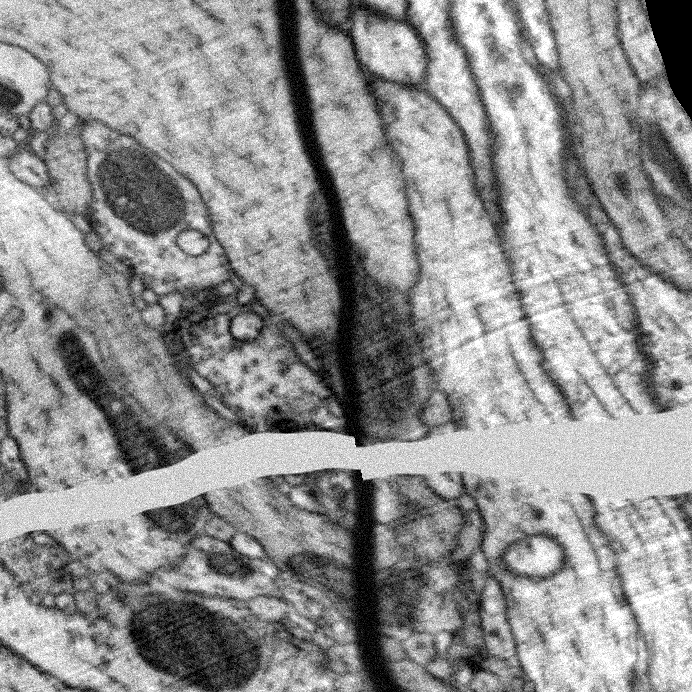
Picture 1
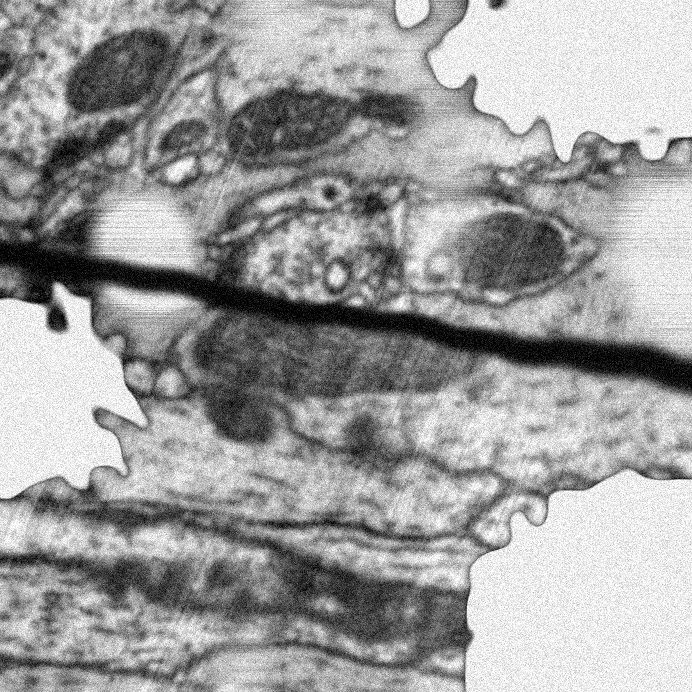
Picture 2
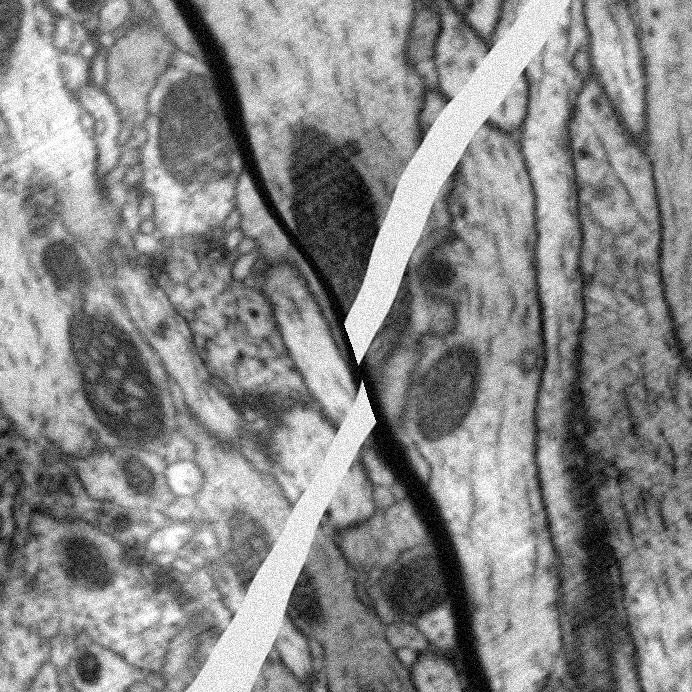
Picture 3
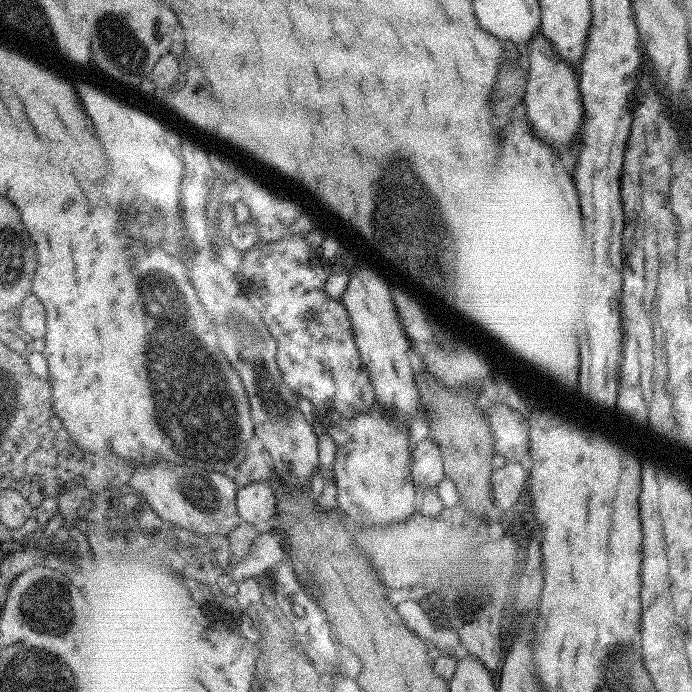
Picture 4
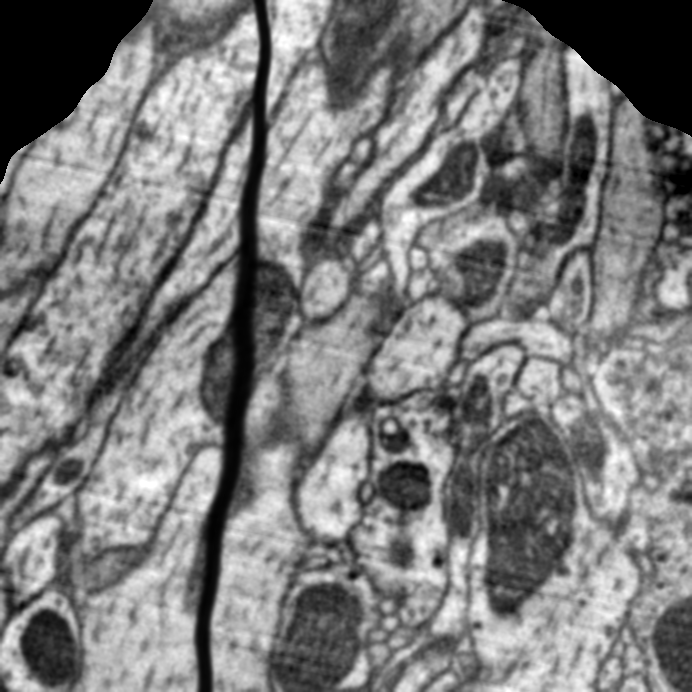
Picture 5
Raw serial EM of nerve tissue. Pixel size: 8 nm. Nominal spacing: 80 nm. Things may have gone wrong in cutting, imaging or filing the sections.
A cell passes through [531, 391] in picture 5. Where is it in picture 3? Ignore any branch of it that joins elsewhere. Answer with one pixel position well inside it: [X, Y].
[186, 478]

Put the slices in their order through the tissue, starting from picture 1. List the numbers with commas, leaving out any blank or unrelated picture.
1, 2, 3, 4, 5

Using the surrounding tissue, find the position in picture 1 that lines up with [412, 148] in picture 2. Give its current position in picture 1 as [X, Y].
[105, 314]

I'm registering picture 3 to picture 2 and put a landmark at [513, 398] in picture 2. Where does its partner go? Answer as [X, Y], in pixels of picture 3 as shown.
[352, 115]

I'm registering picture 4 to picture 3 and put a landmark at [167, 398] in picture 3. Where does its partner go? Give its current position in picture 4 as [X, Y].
[233, 419]

